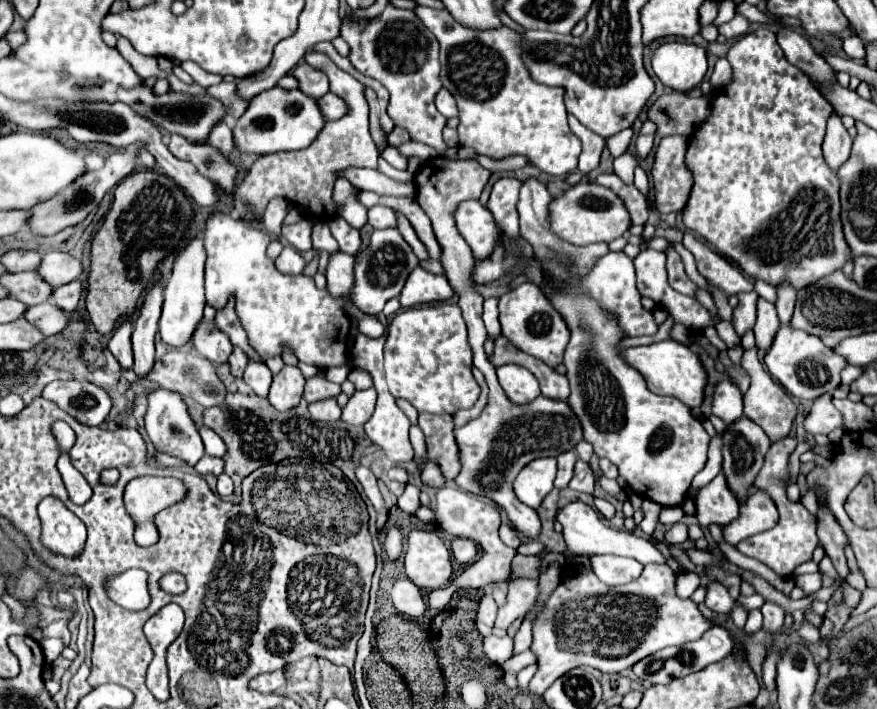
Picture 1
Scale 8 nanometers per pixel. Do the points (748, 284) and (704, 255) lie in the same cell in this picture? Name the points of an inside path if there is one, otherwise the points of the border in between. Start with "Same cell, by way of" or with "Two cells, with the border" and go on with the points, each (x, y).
Same cell, by way of (710, 258)

